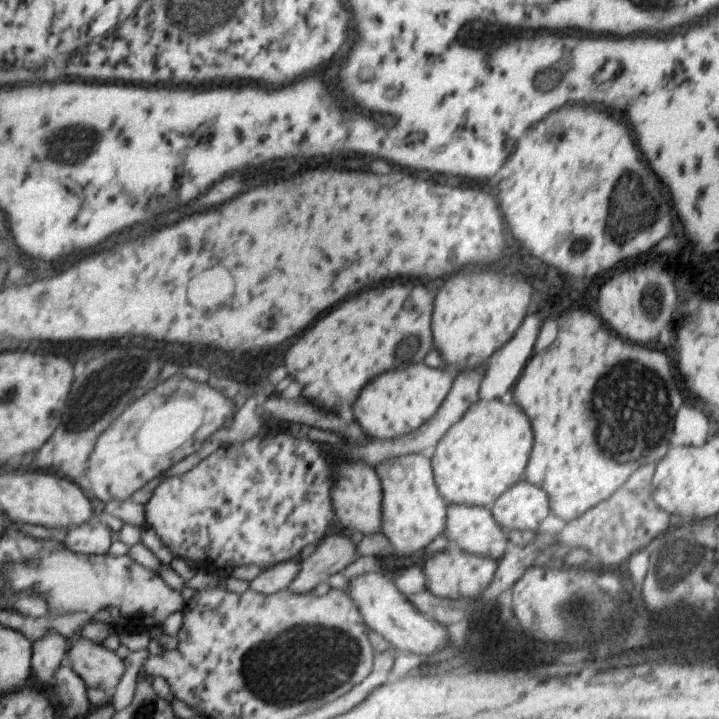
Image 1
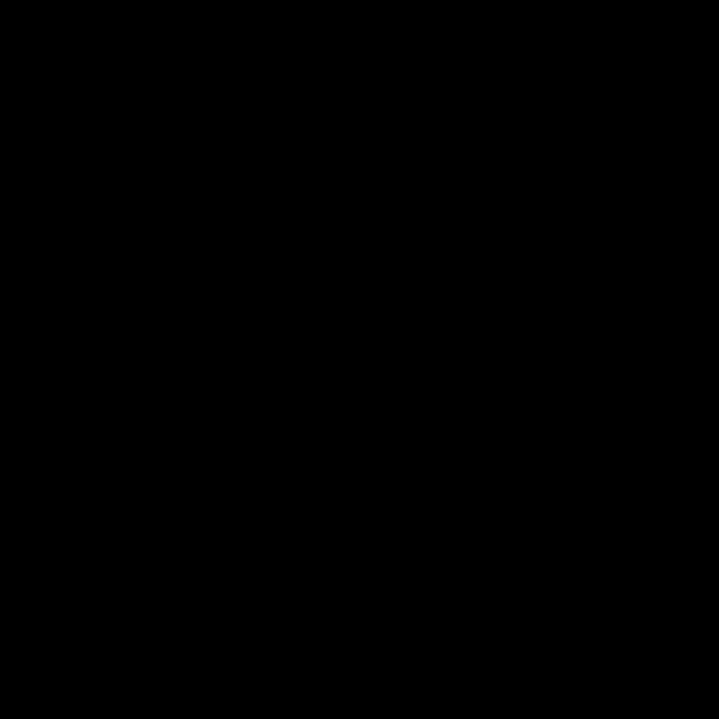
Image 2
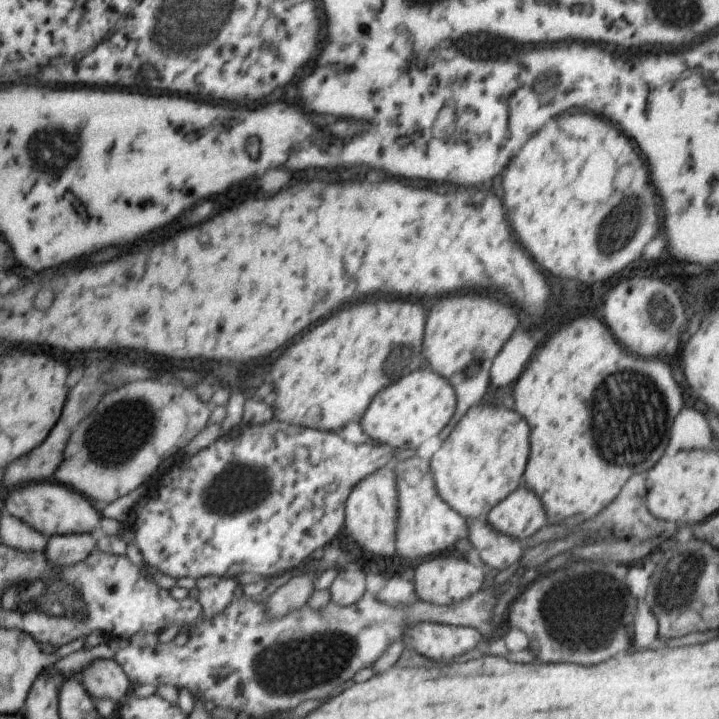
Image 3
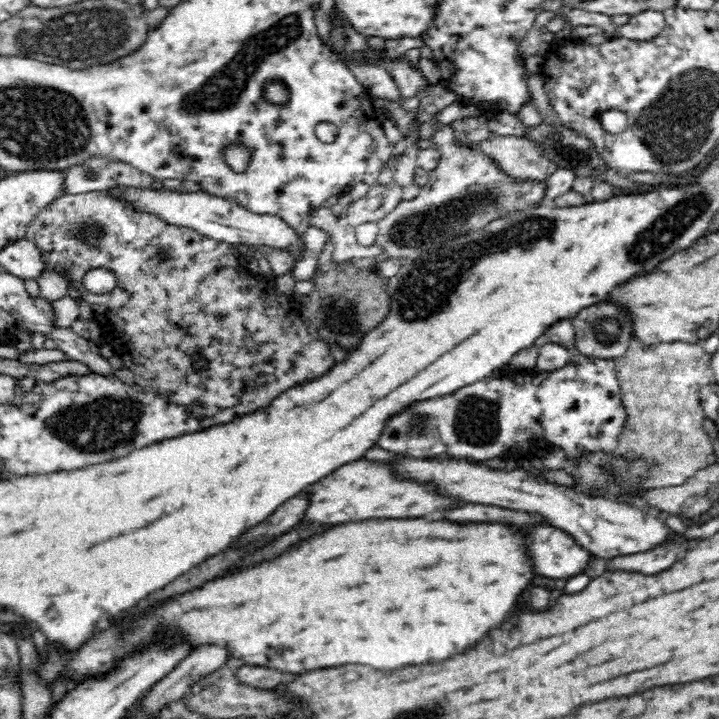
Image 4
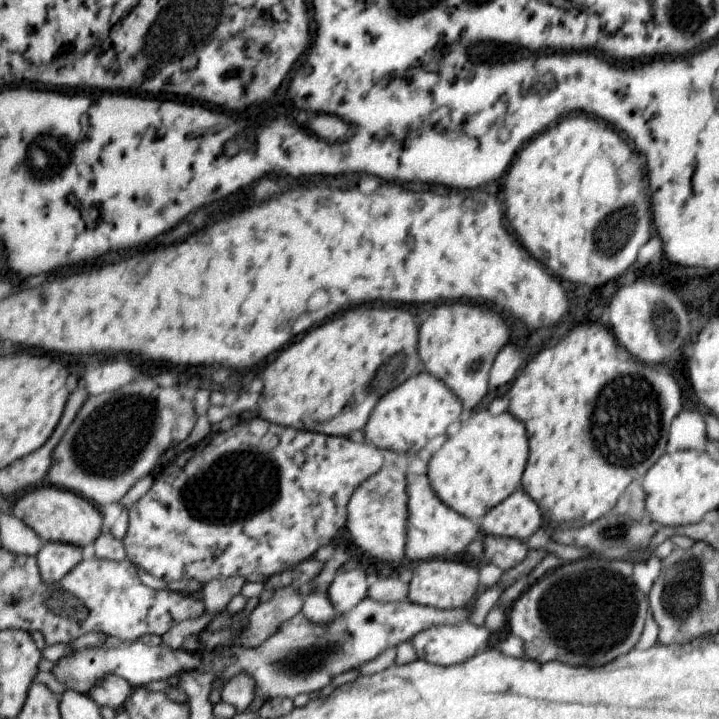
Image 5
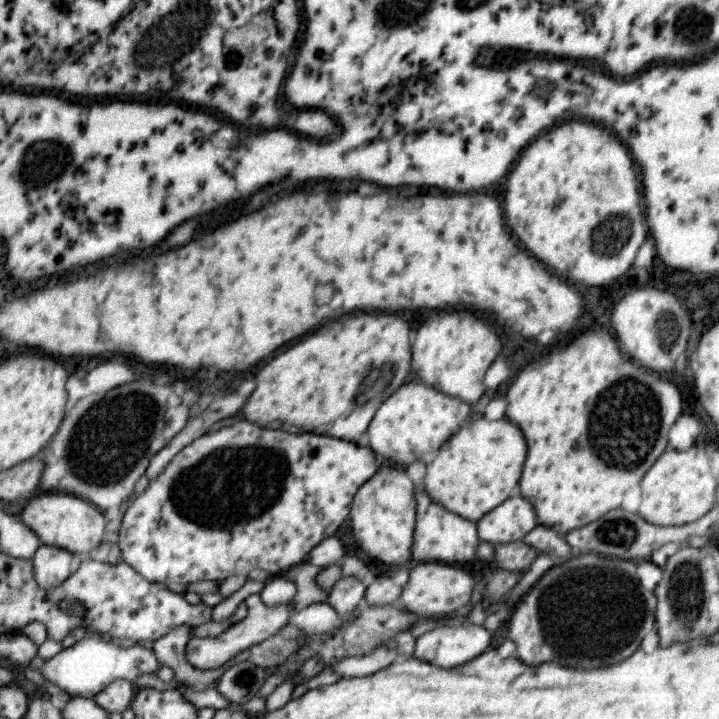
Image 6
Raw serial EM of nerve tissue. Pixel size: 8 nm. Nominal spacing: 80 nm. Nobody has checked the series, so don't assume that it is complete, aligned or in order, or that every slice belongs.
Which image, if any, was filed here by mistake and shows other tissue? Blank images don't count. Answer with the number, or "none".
4

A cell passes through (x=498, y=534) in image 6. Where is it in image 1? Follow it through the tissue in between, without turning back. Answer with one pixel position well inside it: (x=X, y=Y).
(x=524, y=507)

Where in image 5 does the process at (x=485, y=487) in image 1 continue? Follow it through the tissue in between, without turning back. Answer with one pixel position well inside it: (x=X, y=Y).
(x=478, y=467)

